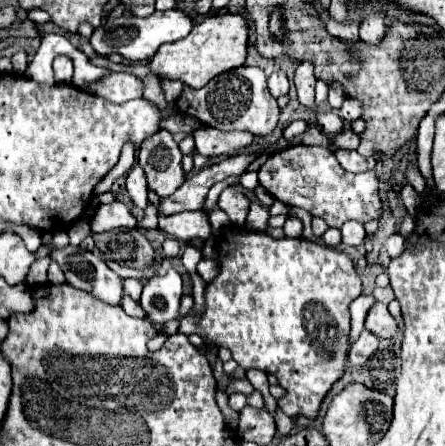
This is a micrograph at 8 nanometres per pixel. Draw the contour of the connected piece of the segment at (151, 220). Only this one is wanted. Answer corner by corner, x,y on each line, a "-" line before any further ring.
152,204
144,210
144,218
136,226
138,228
154,228
154,226
158,226
158,212
156,212
156,208

